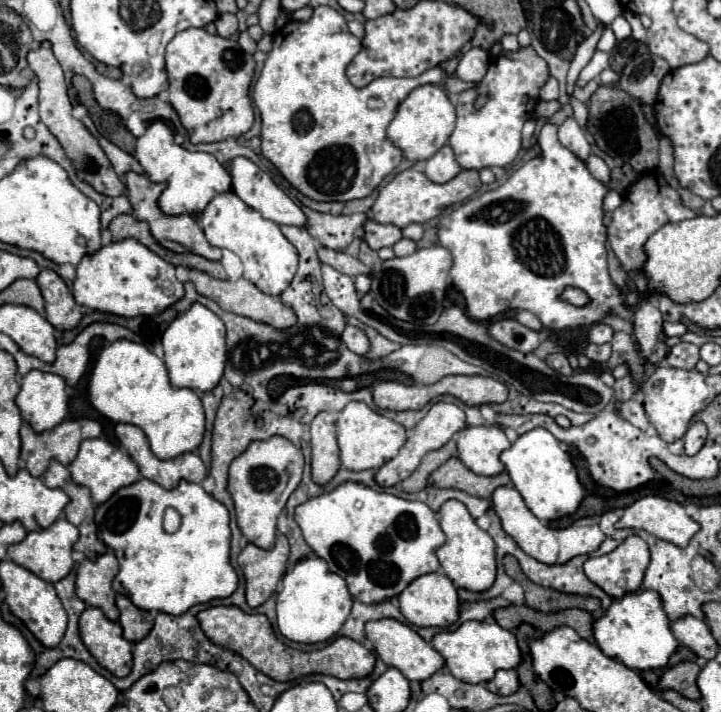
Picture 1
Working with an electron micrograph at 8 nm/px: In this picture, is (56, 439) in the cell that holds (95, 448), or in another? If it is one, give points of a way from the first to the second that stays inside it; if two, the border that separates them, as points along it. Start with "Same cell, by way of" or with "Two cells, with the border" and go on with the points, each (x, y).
Two cells, with the border (68, 466), (77, 457), (81, 442), (83, 442), (83, 440), (98, 438), (104, 435)

